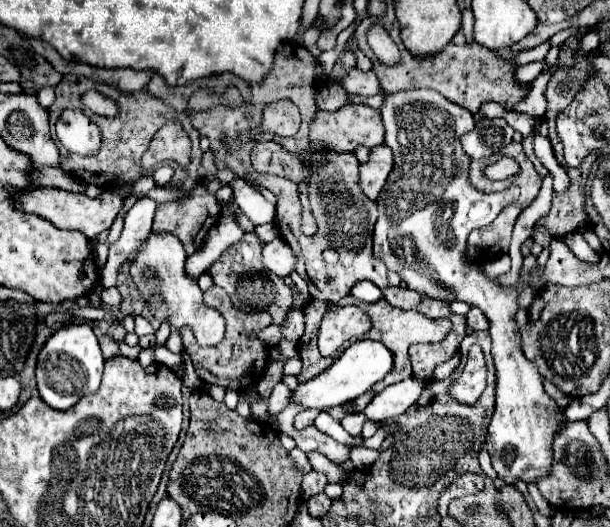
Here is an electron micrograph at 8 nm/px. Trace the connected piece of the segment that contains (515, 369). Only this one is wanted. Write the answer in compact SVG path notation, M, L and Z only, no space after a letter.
M403 90L397 94L385 94L381 116L385 124L385 144L393 150L395 166L381 190L381 196L377 198L379 206L379 218L373 230L373 254L383 260L383 256L389 256L389 270L395 270L401 280L407 282L411 290L417 290L421 294L427 294L435 300L461 300L471 306L477 306L489 320L489 332L493 338L491 356L495 360L495 372L497 372L497 388L495 388L495 412L487 430L485 450L491 454L493 468L497 470L499 478L505 482L523 480L523 482L535 482L537 478L545 476L551 468L551 444L555 430L559 422L563 420L563 412L557 408L557 404L545 394L543 380L537 374L537 368L533 362L529 362L521 352L521 338L515 322L517 314L517 288L507 286L503 288L499 282L485 278L475 264L465 260L465 248L467 248L467 236L473 228L483 228L485 224L491 224L497 214L517 202L519 198L519 186L511 184L501 194L483 194L475 190L469 182L469 156L461 148L461 136L471 132L475 128L475 120L469 110L449 102L435 90Z

